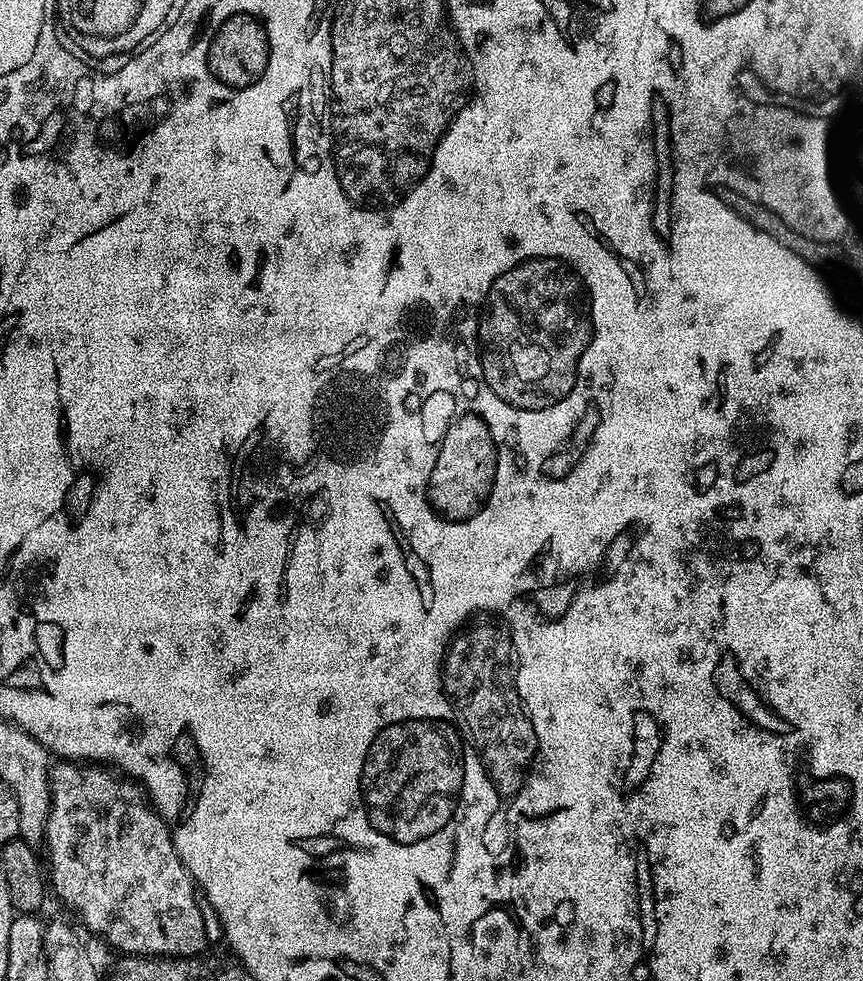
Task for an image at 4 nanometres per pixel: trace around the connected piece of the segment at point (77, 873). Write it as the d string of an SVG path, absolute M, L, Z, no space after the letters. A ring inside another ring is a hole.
M56 762L51 765L52 813L48 816L46 833L46 849L48 848L49 854L52 855L48 860L49 866L52 867L52 876L50 872L51 891L53 888L60 895L61 902L69 904L80 915L81 922L90 931L105 936L114 947L121 948L121 953L155 958L193 958L192 956L198 955L208 944L208 932L204 929L204 916L200 913L201 901L198 899L198 889L192 882L191 874L186 870L186 866L182 866L182 862L174 850L172 835L163 818L149 807L145 797L135 787L127 788L123 784L123 782L125 783L123 779L115 780L111 774L113 775L111 771L105 770L103 767L81 766L76 762Z

